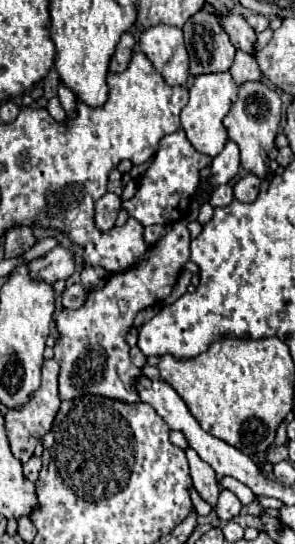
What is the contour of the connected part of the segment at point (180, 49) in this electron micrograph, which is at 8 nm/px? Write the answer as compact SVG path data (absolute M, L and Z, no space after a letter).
M151 26L141 34L141 52L163 74L169 86L185 86L189 78L189 56L183 30L175 26Z

